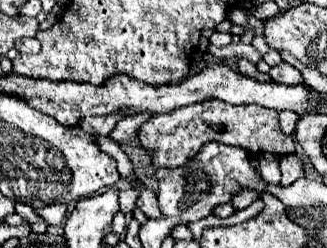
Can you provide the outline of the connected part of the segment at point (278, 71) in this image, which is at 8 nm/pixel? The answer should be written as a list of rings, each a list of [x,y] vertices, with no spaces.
[[[280,63],[276,67],[270,69],[270,77],[278,83],[286,83],[286,85],[298,85],[298,83],[304,83],[300,71],[288,63]]]

